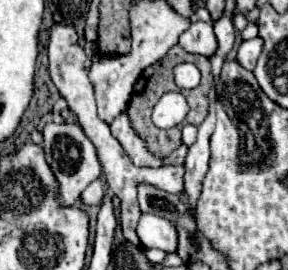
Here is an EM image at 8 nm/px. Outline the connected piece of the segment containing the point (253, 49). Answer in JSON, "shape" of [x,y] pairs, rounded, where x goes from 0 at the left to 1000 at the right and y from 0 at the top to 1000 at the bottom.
{"shape":[[[903,133],[875,141],[875,148],[847,148],[826,178],[826,230],[854,252],[854,259],[882,259],[896,207],[917,185],[917,148]]]}

